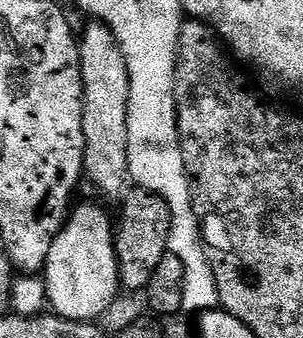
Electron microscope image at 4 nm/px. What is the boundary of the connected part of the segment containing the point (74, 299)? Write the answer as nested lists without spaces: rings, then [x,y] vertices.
[[[98,205],[73,206],[65,225],[48,251],[44,266],[46,299],[49,308],[64,319],[97,322],[120,294],[118,256],[114,250],[116,236],[112,217]]]

